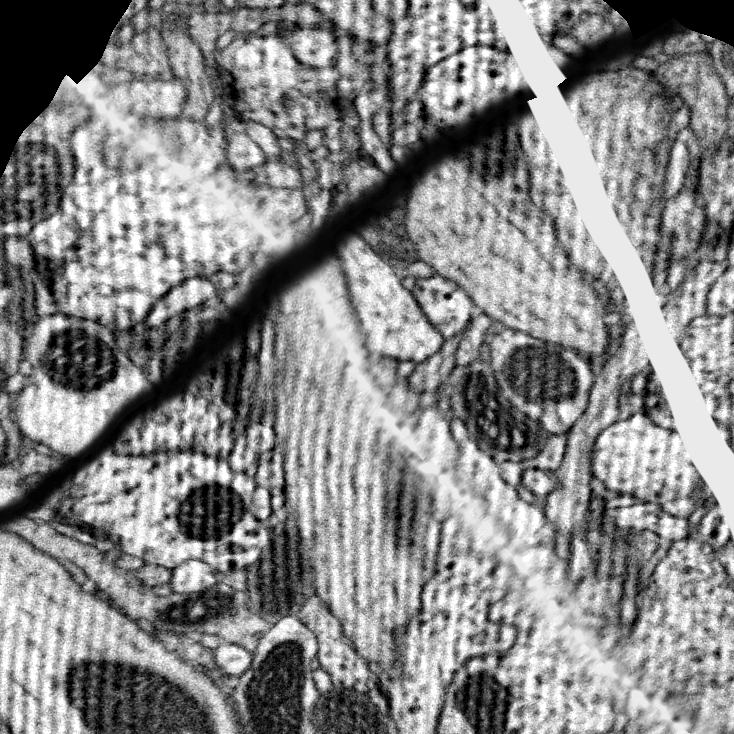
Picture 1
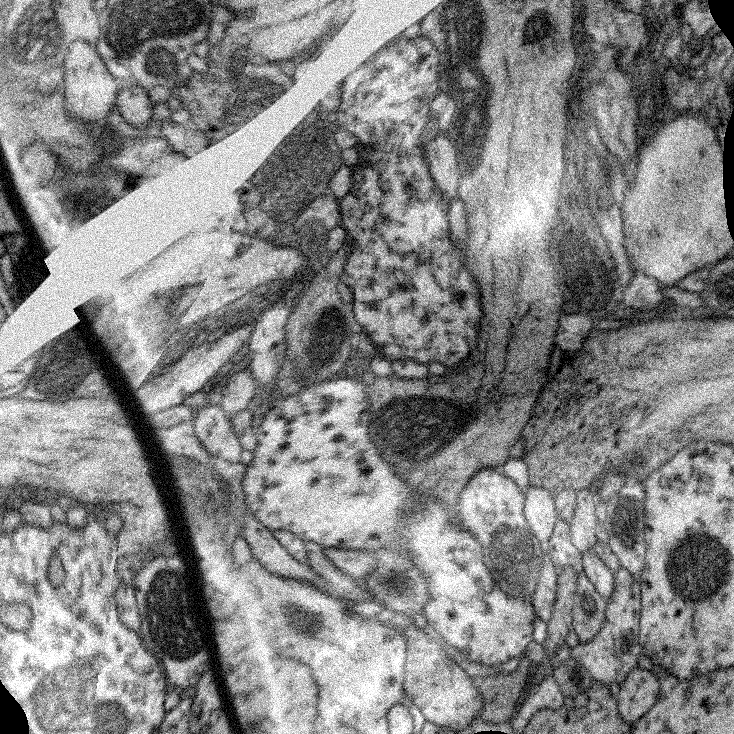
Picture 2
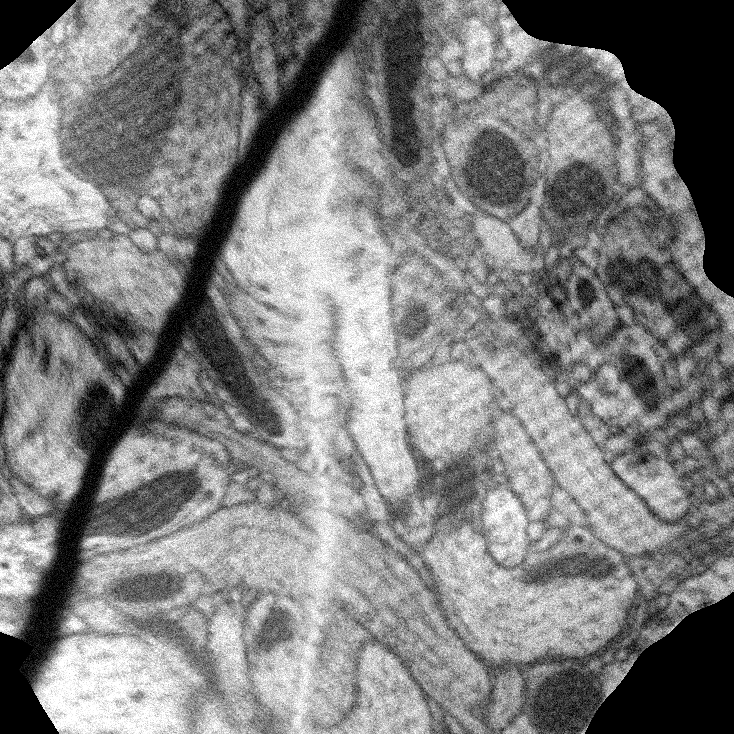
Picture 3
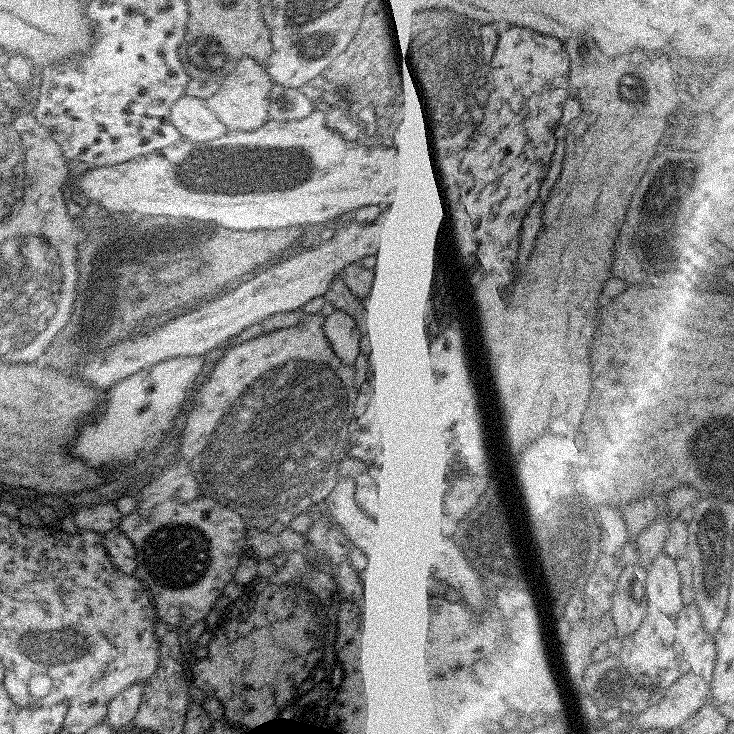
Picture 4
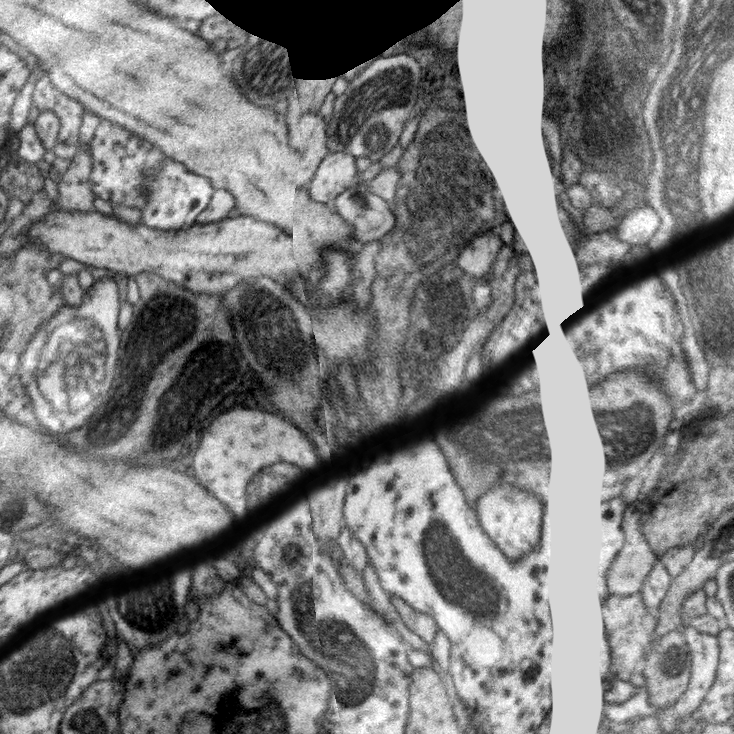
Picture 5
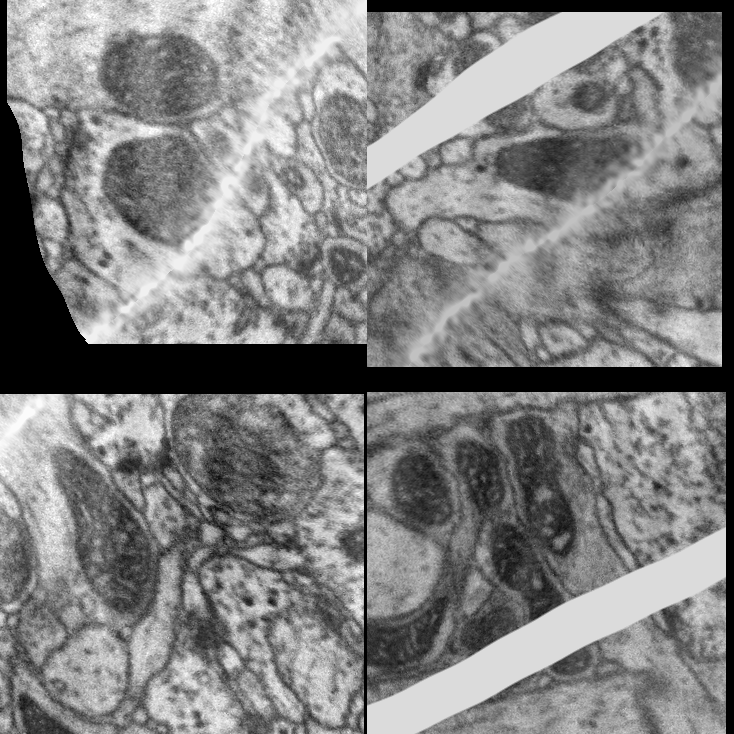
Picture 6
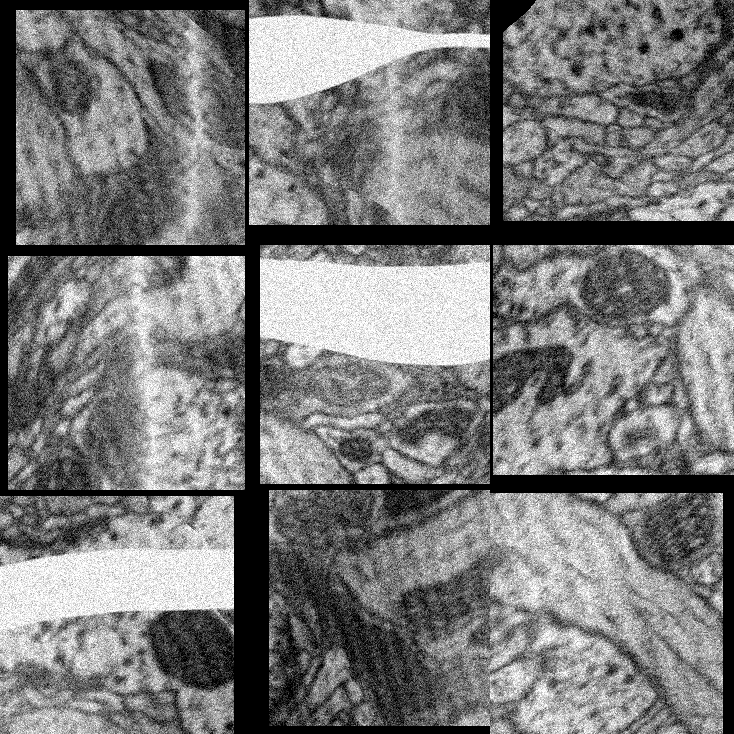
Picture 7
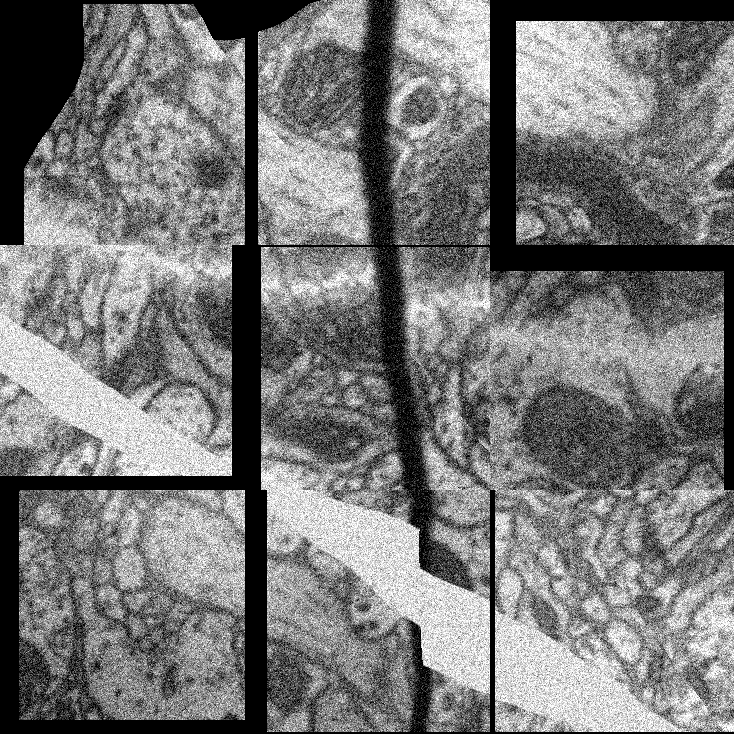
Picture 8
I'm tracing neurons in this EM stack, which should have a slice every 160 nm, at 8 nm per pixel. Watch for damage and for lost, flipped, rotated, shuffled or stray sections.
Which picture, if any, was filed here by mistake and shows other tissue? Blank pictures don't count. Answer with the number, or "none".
3

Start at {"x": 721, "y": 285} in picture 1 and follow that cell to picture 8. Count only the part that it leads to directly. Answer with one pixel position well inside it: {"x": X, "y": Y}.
{"x": 130, "y": 575}

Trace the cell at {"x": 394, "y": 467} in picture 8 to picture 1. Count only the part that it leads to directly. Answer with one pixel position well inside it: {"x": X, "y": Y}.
{"x": 448, "y": 308}

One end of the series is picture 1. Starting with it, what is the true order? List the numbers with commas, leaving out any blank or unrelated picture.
1, 8, 7, 5, 2, 4, 6

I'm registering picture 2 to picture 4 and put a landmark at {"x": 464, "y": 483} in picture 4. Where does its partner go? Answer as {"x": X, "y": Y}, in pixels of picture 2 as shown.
{"x": 331, "y": 536}

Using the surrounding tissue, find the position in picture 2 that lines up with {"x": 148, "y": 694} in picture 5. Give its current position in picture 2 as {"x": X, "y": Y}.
{"x": 202, "y": 703}

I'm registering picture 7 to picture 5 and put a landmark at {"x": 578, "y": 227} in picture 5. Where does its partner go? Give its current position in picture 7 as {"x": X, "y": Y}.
{"x": 336, "y": 705}

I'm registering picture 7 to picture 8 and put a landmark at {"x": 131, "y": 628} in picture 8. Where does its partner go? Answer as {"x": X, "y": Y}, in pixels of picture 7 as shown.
{"x": 636, "y": 432}

